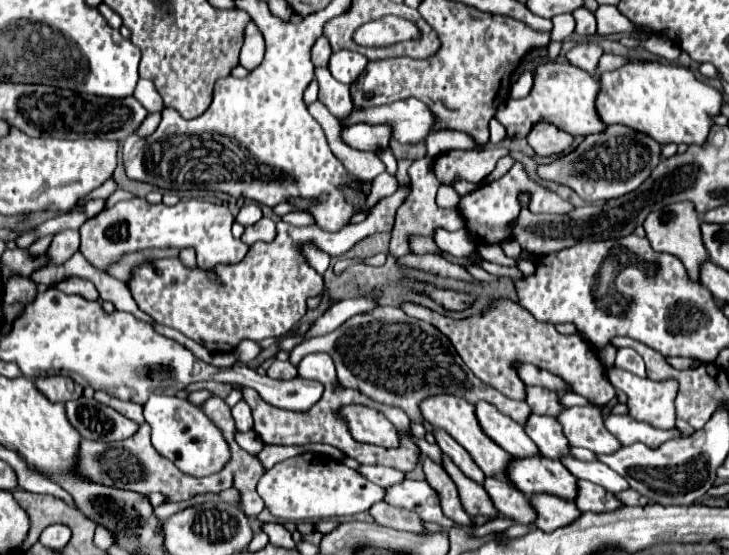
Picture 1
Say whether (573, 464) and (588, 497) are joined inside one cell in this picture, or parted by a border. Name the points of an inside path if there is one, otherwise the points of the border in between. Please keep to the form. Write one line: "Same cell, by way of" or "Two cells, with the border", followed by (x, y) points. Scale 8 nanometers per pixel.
Two cells, with the border (580, 481), (584, 480), (592, 482), (593, 484), (602, 486), (605, 490), (611, 491), (613, 494), (616, 494)

